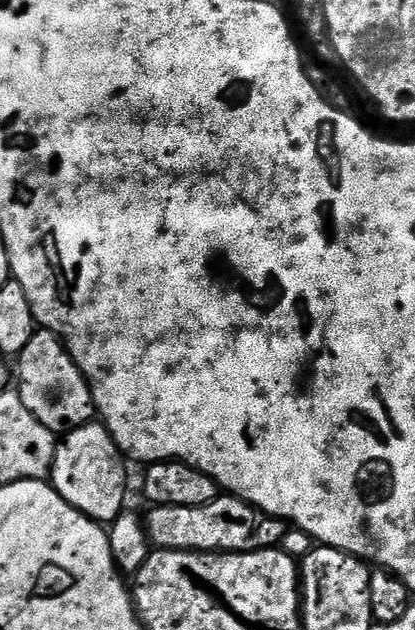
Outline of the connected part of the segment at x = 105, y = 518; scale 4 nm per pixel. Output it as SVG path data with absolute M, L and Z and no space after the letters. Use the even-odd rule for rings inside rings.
M91 420L58 442L49 481L64 501L72 504L93 522L109 524L118 519L126 502L127 459L112 440L108 428L101 421ZM126 502L126 503L125 503Z

